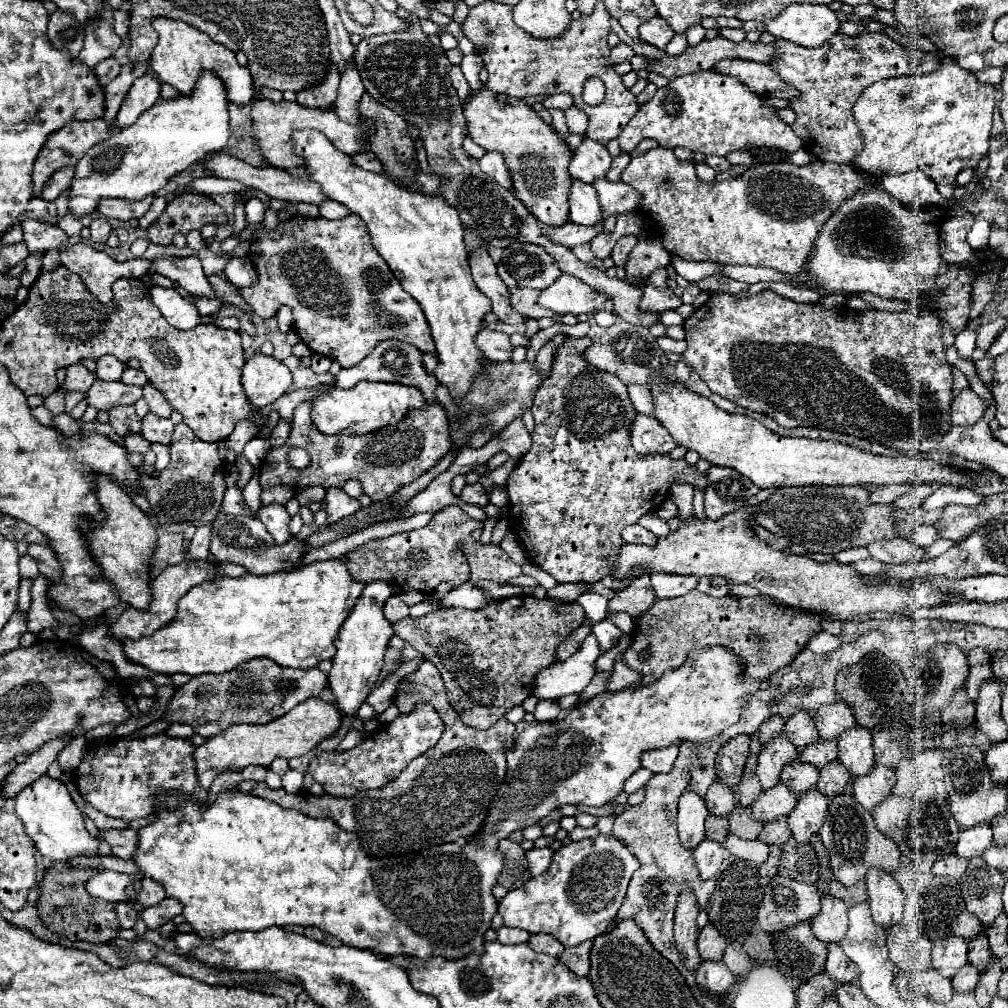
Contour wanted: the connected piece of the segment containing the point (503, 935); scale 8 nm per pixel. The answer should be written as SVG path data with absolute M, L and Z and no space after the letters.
M501 926L497 930L497 940L501 944L521 944L521 942L527 942L529 940L529 934L519 930L519 928L507 928L507 926Z

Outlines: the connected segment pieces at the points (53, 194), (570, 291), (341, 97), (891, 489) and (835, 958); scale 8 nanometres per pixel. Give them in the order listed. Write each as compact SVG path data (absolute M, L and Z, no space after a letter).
M63 168L63 172L55 172L55 176L51 176L51 184L47 184L47 188L43 188L43 200L55 200L65 188L71 186L71 176L75 174L73 168Z
M561 274L559 280L555 280L539 294L539 306L555 314L589 314L599 310L605 300L605 294L597 294L593 288L569 274Z
M351 62L351 64L347 64L347 70L341 72L339 94L337 94L337 100L335 100L339 118L343 118L347 122L357 120L357 116L359 116L357 104L359 104L359 98L363 96L363 92L365 92L365 88L361 84L361 76L359 76L357 68Z
M899 484L899 486L879 486L879 488L875 488L875 490L871 492L869 500L871 500L871 504L891 504L897 496L909 492L911 488L913 488L913 486L909 486L909 484Z
M827 944L827 962L825 962L825 970L827 974L839 982L853 982L859 976L859 968L845 956L845 952L841 950L839 944Z

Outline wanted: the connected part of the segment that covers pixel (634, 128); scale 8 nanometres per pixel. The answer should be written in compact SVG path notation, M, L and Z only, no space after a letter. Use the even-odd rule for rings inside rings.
M711 70L679 76L665 88L659 88L647 104L639 106L617 142L623 152L631 152L643 138L655 138L663 148L685 146L689 150L717 156L747 146L769 146L783 152L797 152L803 148L803 140L795 136L793 128L783 122L771 106L765 106L755 92L743 86L737 78Z

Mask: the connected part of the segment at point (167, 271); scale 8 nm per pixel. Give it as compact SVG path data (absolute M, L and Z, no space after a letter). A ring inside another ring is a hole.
M159 256L153 260L153 266L149 272L159 272L167 278L171 278L179 288L187 290L195 298L215 298L215 290L209 284L207 276L203 274L201 262L195 256L189 258L167 258Z

